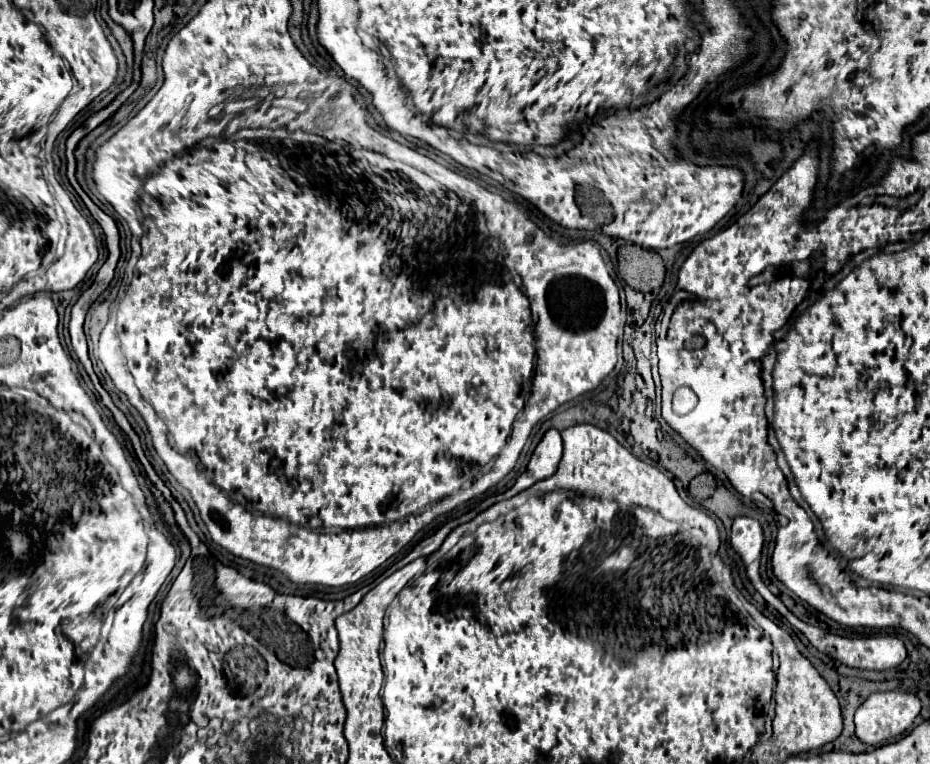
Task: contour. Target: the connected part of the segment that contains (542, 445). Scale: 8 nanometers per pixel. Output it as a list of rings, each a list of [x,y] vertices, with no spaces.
[[[551,428],[543,436],[543,440],[539,442],[539,446],[535,448],[535,452],[533,452],[533,456],[531,456],[531,460],[527,464],[525,474],[519,476],[517,482],[515,482],[515,486],[504,492],[503,496],[499,496],[497,502],[509,500],[515,494],[523,492],[525,488],[533,486],[535,482],[545,480],[547,476],[553,476],[557,472],[557,466],[559,466],[559,460],[561,460],[561,448],[563,448],[561,446],[561,436],[559,436],[557,430]]]

